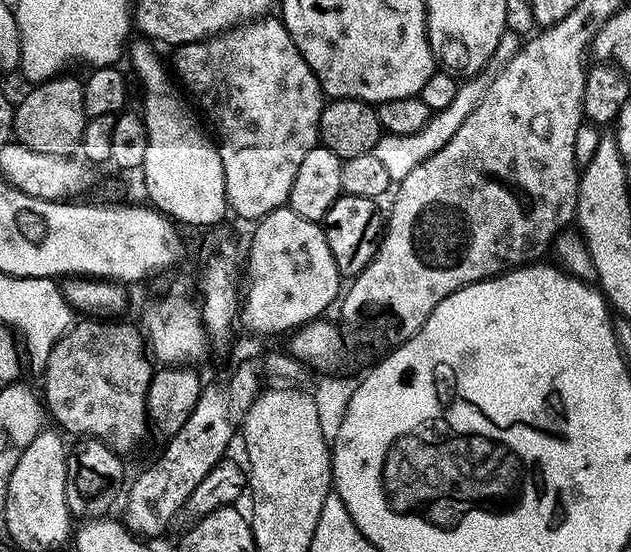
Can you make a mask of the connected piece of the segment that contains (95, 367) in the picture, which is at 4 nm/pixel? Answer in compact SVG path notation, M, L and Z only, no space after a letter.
M83 318L81 322L72 323L68 328L65 335L60 338L53 346L53 350L49 354L47 359L47 367L42 369L41 376L43 376L43 394L41 392L42 399L45 401L46 411L56 420L58 427L62 429L64 433L79 432L80 437L91 437L93 439L100 440L101 443L105 443L118 454L126 454L125 452L131 452L143 439L147 436L147 428L149 429L149 421L147 419L147 391L151 385L151 377L153 375L152 357L149 355L149 349L147 342L143 338L142 331L138 327L135 328L131 324L126 324L123 318L114 319L96 319L96 318Z

